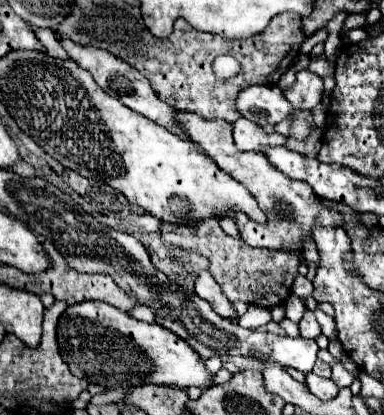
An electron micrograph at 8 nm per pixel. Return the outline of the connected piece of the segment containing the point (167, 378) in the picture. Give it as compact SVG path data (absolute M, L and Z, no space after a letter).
M84 301L70 305L58 321L58 345L62 359L72 375L94 385L110 389L128 389L136 385L176 385L182 389L208 389L214 375L206 369L204 359L186 345L178 335L172 335L158 323L144 323L128 313L102 303Z

